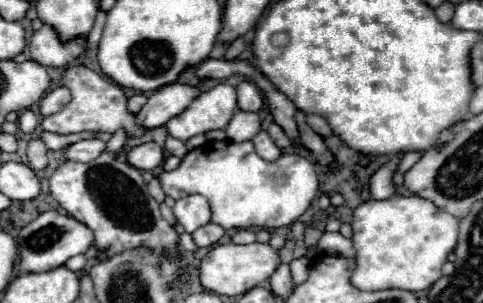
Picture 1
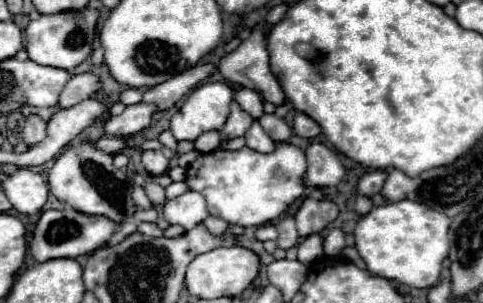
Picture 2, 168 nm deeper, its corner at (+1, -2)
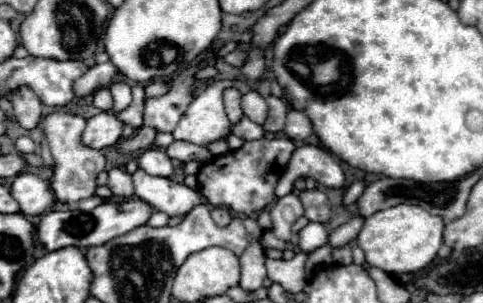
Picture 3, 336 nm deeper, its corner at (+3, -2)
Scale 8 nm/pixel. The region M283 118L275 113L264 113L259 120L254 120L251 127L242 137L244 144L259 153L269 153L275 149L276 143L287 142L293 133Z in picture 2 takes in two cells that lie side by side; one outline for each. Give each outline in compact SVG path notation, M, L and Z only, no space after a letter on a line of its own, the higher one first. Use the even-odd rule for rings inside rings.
M264 113L258 121L266 134L268 134L275 143L287 142L292 134L294 134L293 129L285 122L286 120L279 118L275 113Z
M254 120L254 122L251 123L251 127L248 127L247 132L245 132L245 135L242 137L245 140L244 144L248 146L248 148L256 150L256 152L259 153L269 153L273 151L276 146L276 143L266 134L258 120Z

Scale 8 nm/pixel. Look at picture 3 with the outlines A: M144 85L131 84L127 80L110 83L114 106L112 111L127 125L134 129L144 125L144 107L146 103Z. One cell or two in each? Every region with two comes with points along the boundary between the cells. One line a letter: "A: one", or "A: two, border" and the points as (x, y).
A: two, border (132, 84), (131, 101), (127, 107), (117, 113)

